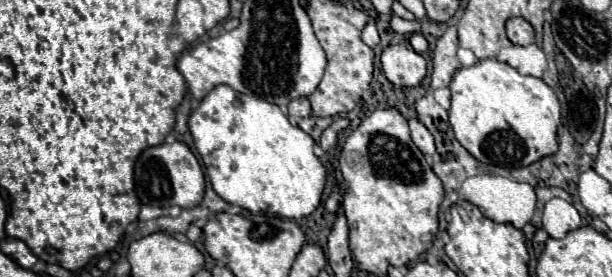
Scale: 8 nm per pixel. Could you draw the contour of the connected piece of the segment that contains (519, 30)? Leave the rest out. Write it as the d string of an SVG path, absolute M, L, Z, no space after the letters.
M510 18L506 22L506 36L512 44L528 46L534 42L534 28L524 18Z

